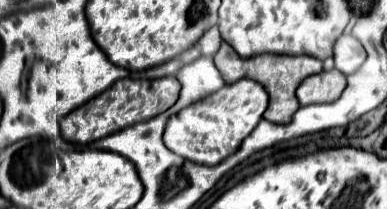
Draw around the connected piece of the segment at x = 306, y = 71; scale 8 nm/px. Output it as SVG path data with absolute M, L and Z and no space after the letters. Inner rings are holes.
M222 44L220 50L214 56L214 64L220 70L222 78L226 84L232 84L240 78L252 78L256 82L260 82L268 96L270 96L270 104L268 110L264 112L264 118L276 124L288 124L294 116L294 112L300 108L298 98L294 94L294 90L298 88L298 84L312 74L322 72L322 62L312 58L312 56L282 56L282 54L258 54L252 58L240 58L228 44Z

